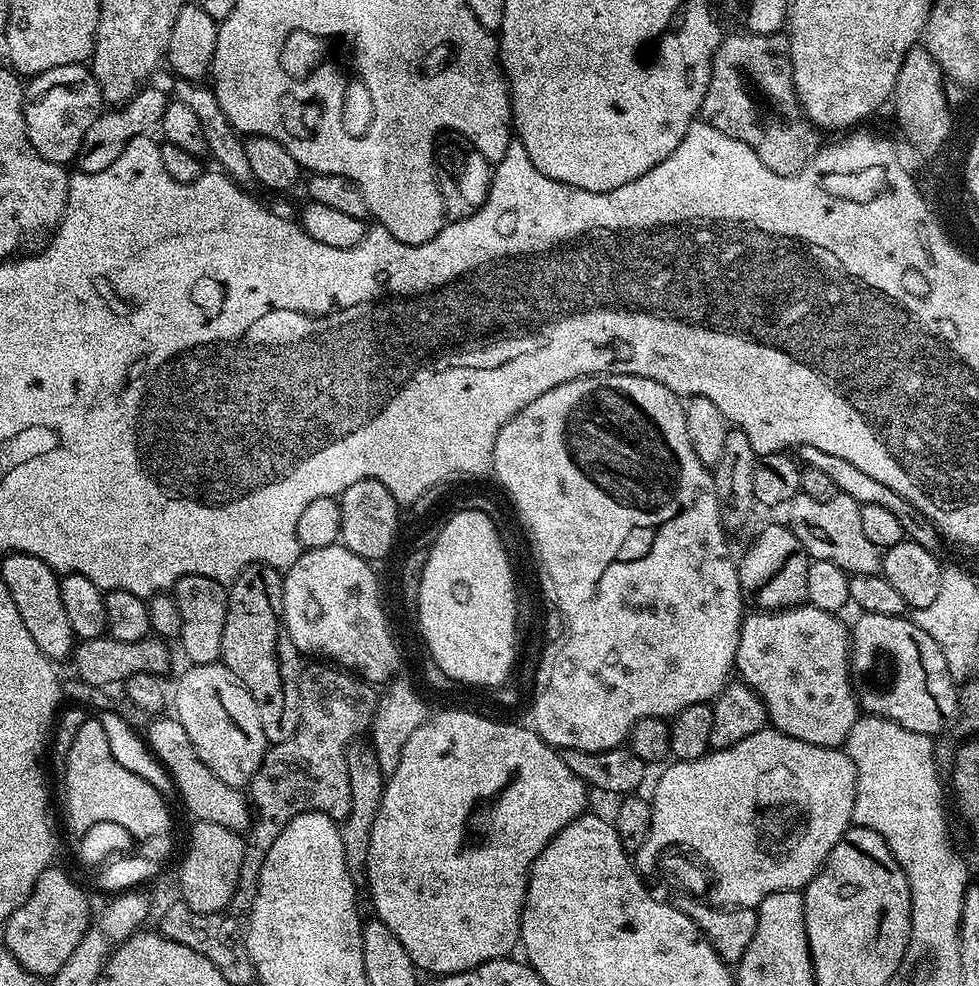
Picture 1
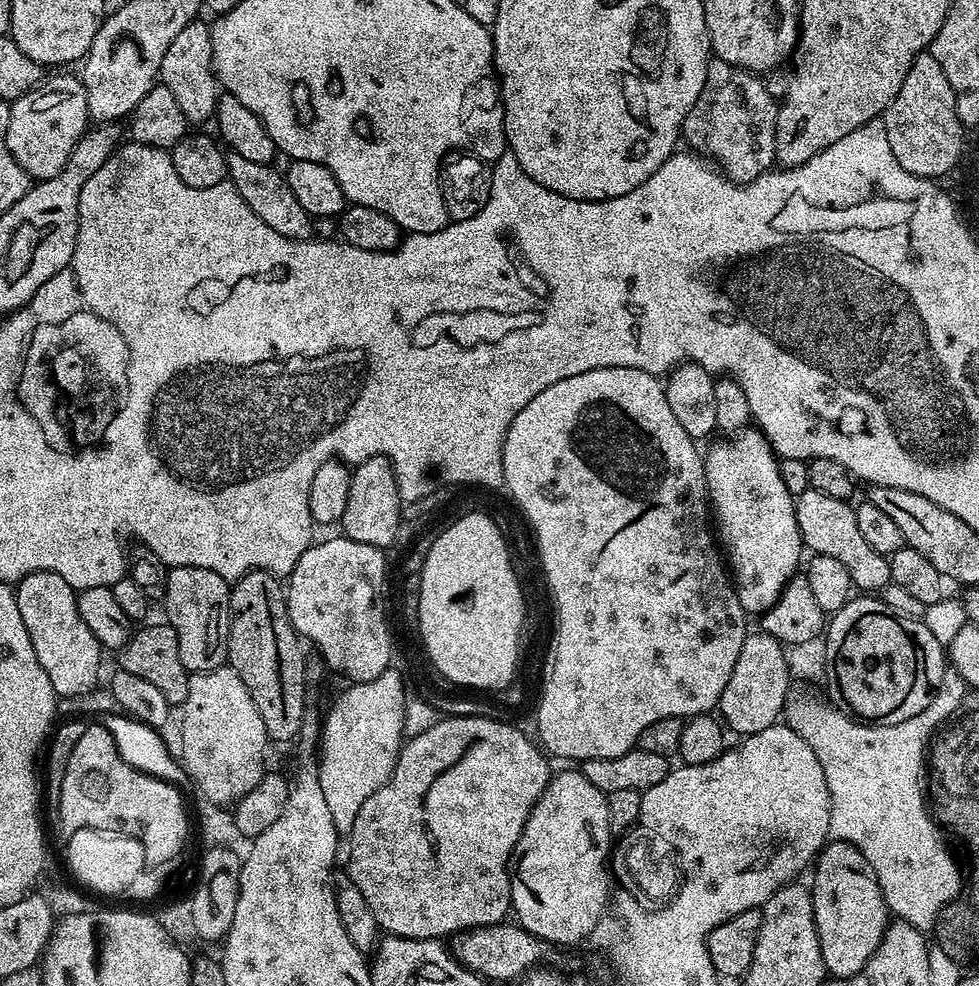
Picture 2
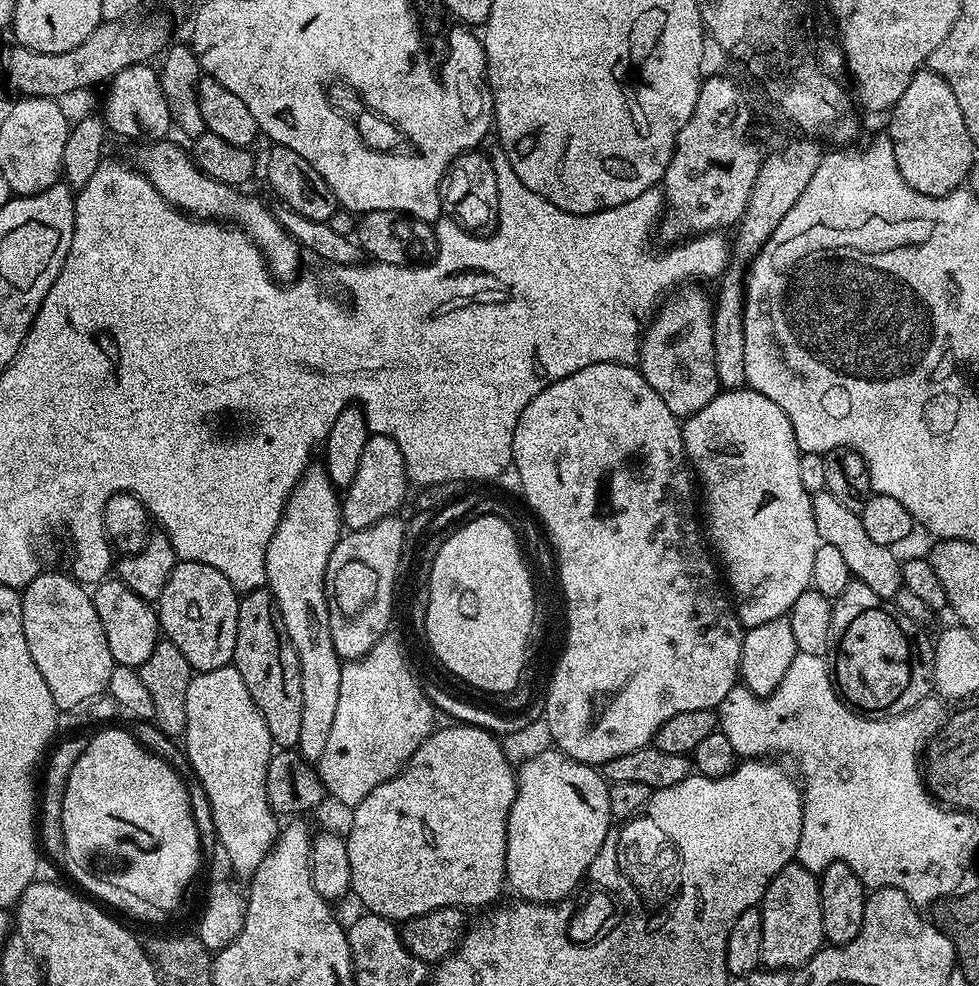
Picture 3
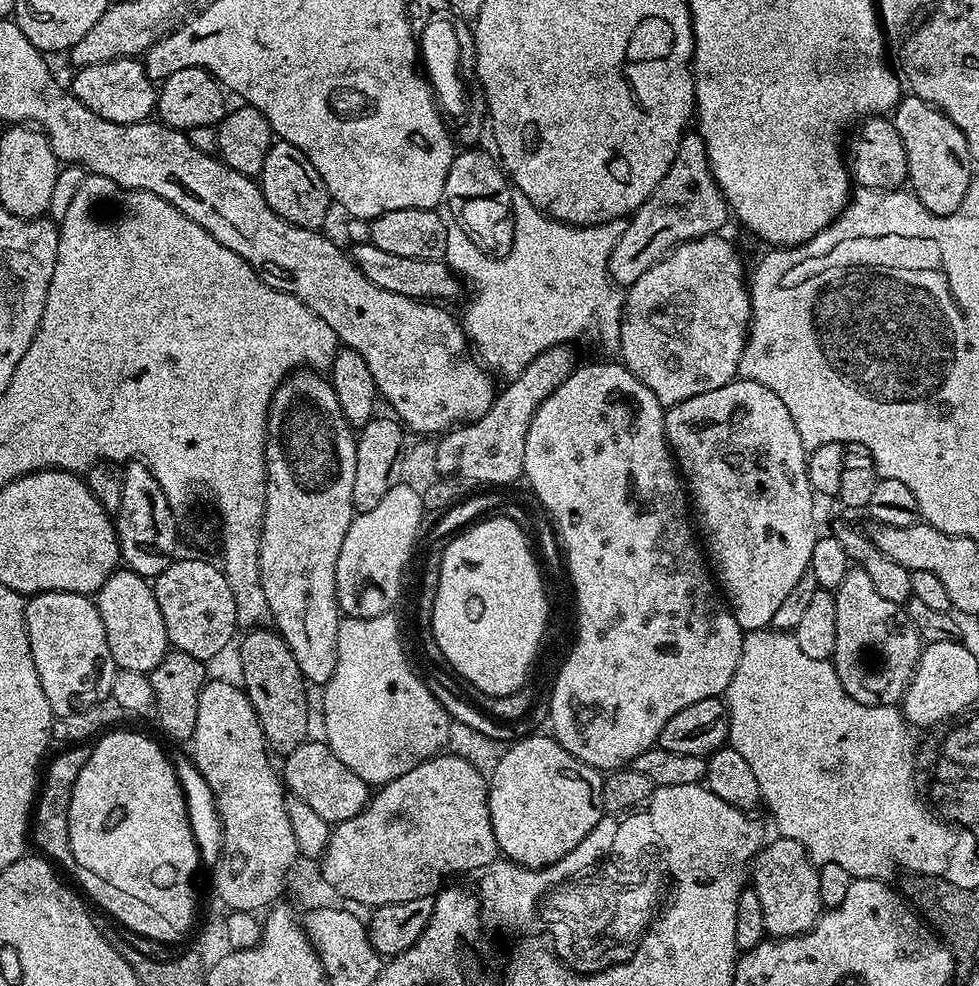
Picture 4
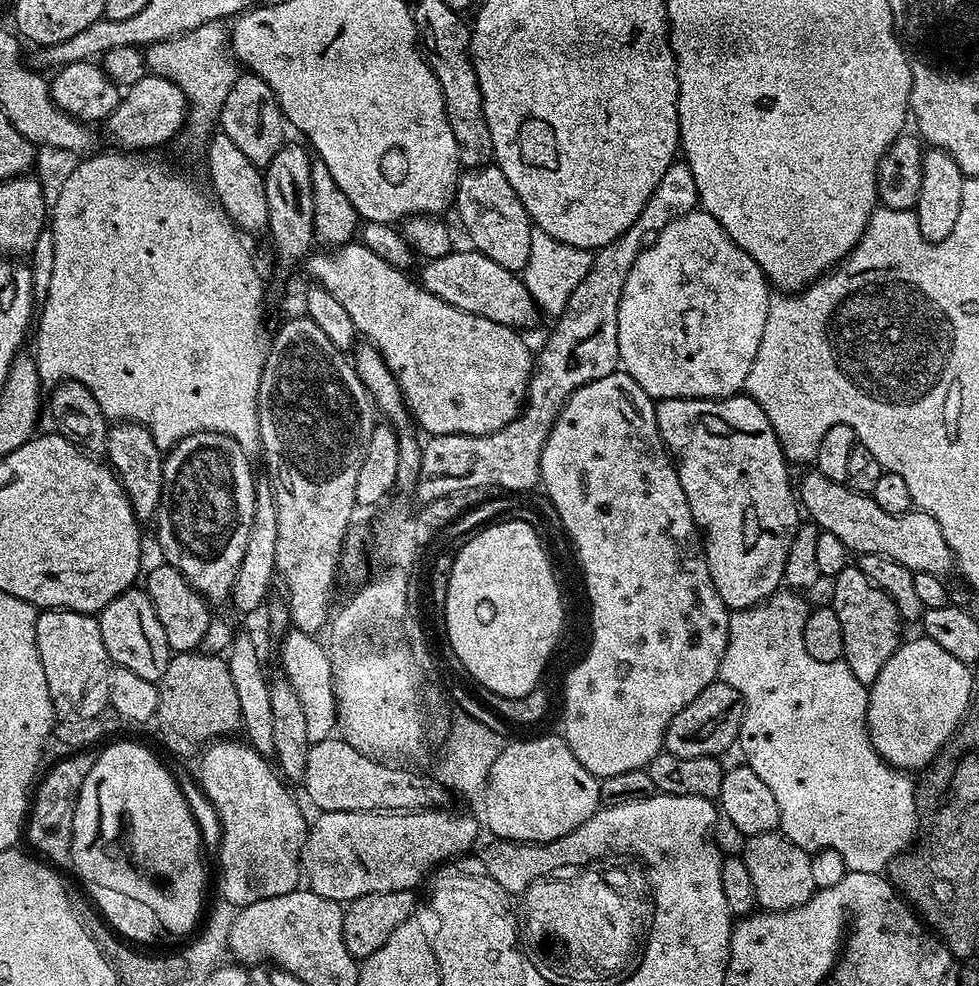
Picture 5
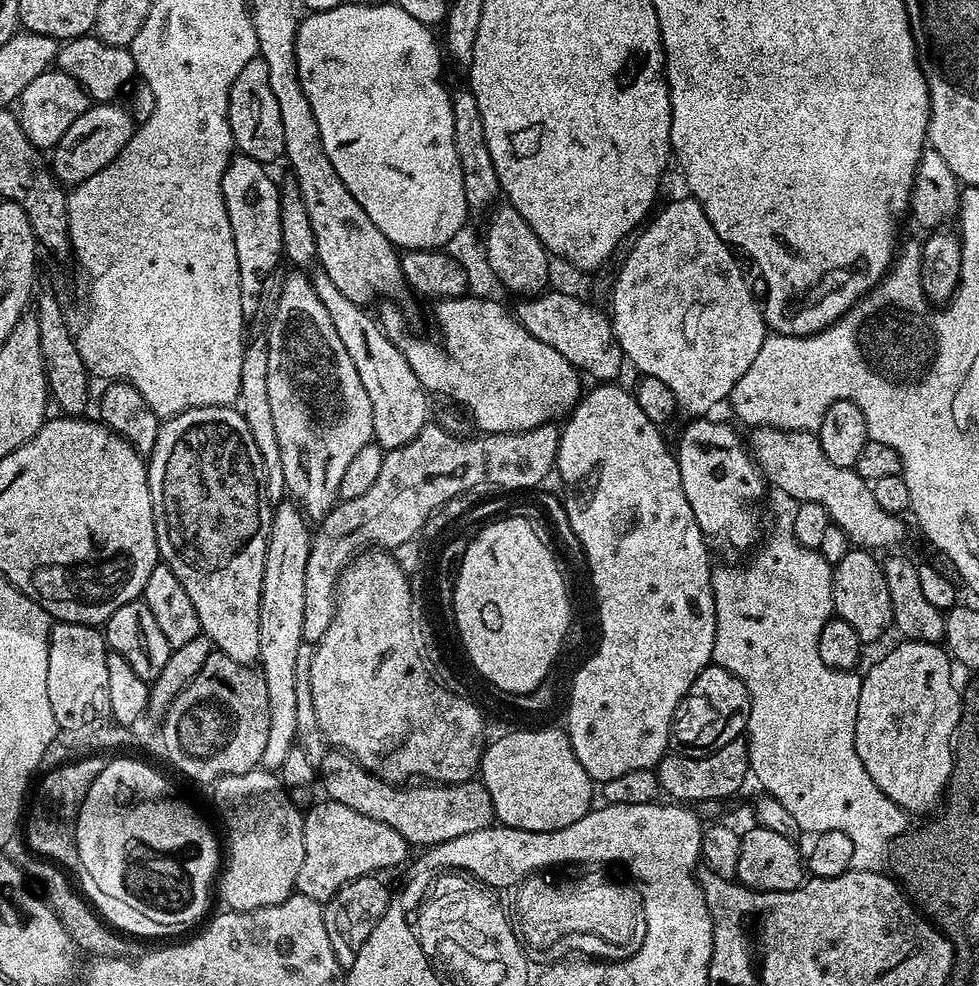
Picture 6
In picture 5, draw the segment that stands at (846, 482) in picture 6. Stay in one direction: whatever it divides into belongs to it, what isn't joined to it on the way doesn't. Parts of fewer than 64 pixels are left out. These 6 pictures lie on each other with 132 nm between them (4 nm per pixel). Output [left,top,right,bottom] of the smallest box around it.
[798,470,953,578]

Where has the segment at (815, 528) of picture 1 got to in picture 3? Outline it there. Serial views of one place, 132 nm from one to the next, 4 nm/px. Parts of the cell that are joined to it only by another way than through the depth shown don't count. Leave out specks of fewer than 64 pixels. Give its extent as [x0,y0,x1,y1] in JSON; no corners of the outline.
[812,490,902,602]

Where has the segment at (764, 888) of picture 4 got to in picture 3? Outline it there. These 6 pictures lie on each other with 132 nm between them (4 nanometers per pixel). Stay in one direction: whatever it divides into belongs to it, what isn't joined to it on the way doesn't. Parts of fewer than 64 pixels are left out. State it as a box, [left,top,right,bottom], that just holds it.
[758,863,825,970]

